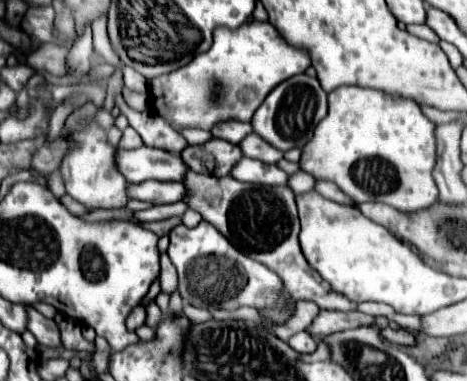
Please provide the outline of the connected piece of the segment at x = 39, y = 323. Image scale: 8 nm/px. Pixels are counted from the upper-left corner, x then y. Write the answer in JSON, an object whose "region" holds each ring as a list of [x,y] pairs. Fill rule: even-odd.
{"region":[[[27,307],[27,329],[43,345],[49,345],[49,347],[61,345],[61,339],[57,335],[57,325],[51,319],[43,317],[39,311],[35,311],[33,307]]]}

